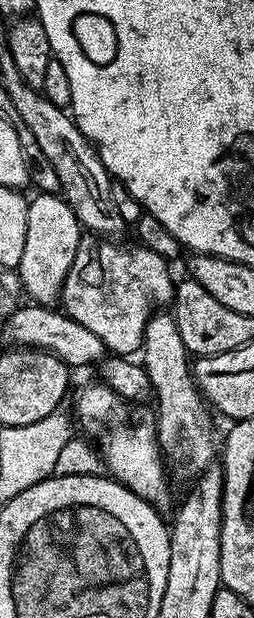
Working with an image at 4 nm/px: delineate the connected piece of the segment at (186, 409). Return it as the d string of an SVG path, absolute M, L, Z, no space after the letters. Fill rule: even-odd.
M153 312L145 323L142 364L152 384L154 402L156 401L157 407L160 408L160 418L155 418L154 424L156 426L156 442L160 445L160 452L165 462L172 464L173 461L174 464L180 465L180 469L184 473L192 473L191 475L203 473L214 461L214 457L212 457L212 421L204 414L206 402L196 387L192 376L190 354L188 348L182 343L182 335L178 335L176 320L173 319L171 312Z

